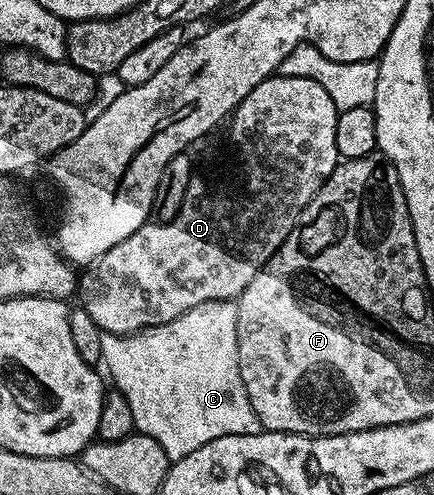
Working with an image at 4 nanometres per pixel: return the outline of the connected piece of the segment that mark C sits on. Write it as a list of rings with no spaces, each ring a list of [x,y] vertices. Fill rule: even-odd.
[[[235,300],[198,303],[170,323],[137,333],[104,333],[100,359],[112,376],[111,384],[130,402],[136,429],[159,443],[169,462],[222,435],[261,432],[238,367]]]

